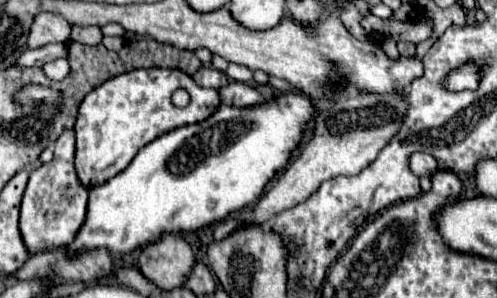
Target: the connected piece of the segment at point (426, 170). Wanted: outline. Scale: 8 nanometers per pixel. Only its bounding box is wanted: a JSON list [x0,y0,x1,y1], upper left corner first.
[409,152,439,176]

